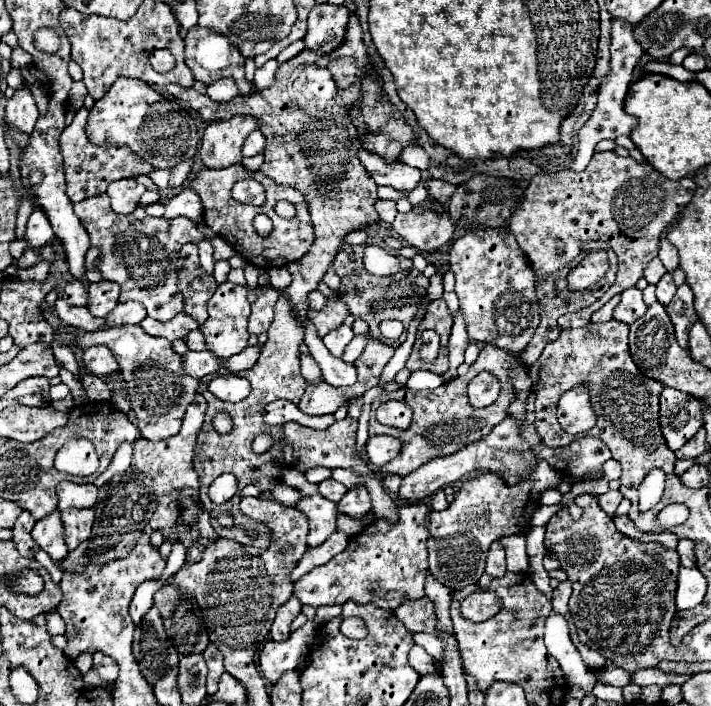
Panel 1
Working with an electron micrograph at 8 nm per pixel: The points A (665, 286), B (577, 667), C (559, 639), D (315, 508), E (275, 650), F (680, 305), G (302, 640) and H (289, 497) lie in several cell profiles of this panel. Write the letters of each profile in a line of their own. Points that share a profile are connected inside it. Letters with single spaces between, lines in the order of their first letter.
A
B C
D
E G
F
H

